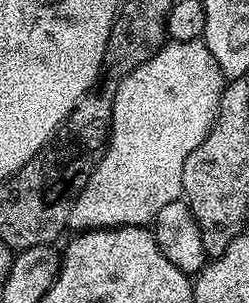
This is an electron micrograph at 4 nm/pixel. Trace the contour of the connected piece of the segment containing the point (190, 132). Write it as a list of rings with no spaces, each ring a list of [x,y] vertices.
[[[166,41],[157,53],[139,64],[121,81],[113,95],[113,127],[105,153],[97,162],[93,175],[69,207],[69,226],[74,231],[110,230],[116,226],[148,227],[167,204],[182,197],[181,177],[187,156],[203,144],[217,116],[221,101],[223,75],[204,41]]]

